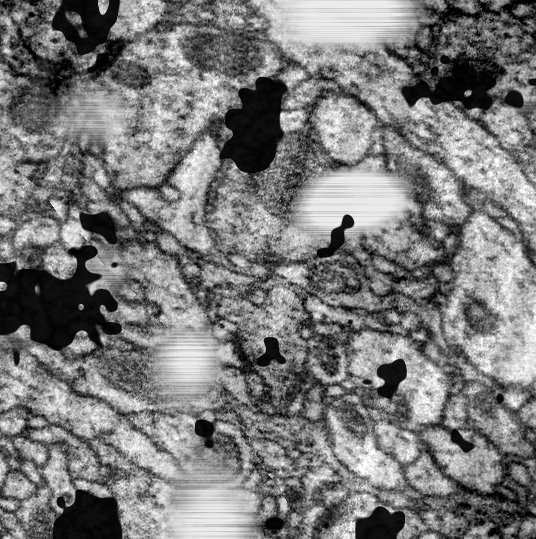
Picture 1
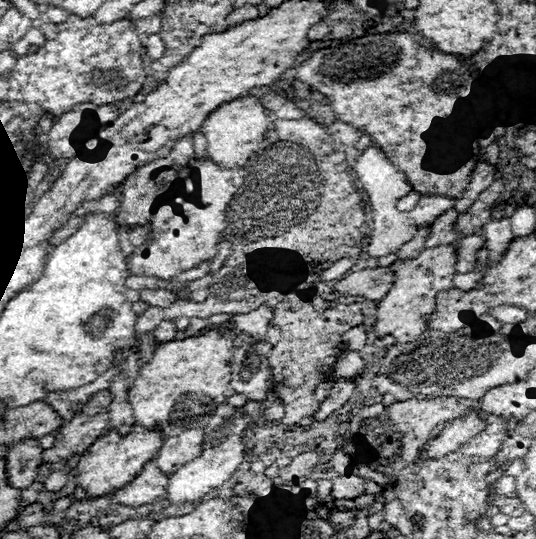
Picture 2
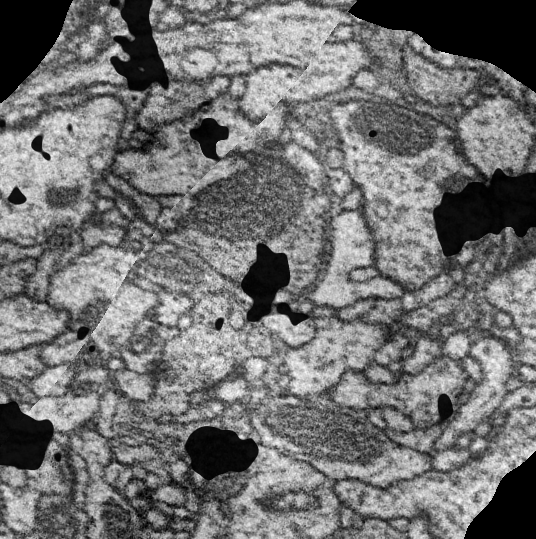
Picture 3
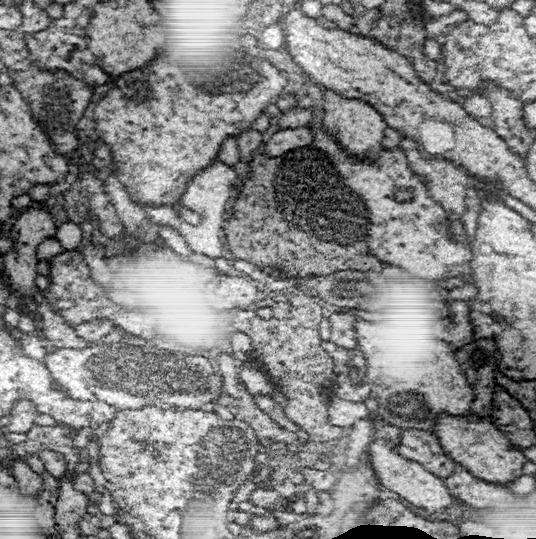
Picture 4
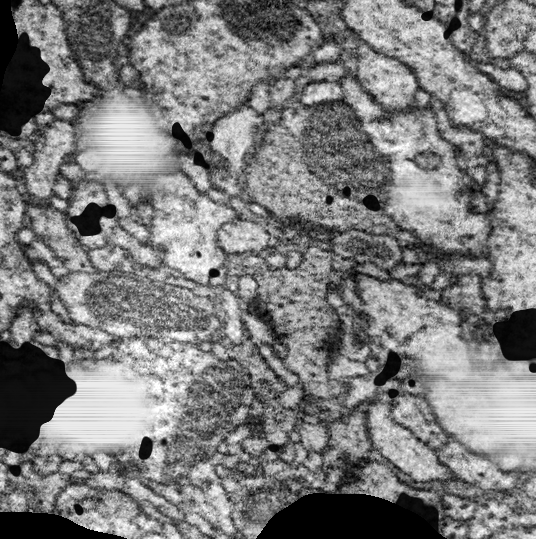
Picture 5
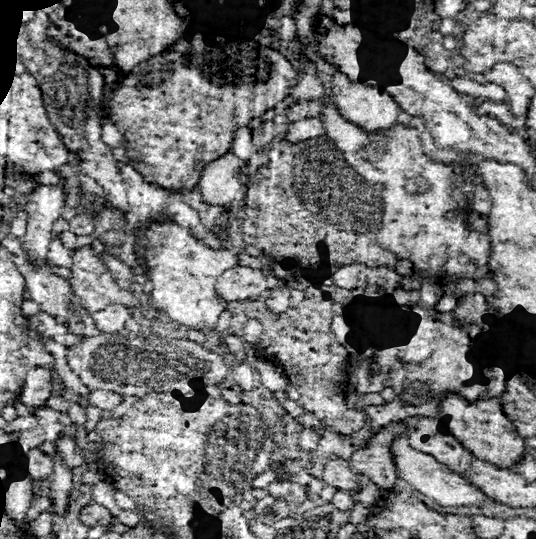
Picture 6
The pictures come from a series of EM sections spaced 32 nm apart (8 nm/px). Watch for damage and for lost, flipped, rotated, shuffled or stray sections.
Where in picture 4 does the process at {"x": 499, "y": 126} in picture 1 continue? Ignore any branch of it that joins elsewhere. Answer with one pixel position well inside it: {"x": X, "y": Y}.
{"x": 507, "y": 110}

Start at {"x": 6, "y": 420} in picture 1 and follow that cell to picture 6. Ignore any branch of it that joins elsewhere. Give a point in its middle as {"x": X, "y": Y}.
{"x": 39, "y": 382}

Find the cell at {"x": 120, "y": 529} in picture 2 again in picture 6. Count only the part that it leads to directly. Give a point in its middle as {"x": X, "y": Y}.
{"x": 489, "y": 528}

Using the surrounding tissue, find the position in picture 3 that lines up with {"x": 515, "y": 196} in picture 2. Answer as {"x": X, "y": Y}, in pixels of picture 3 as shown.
{"x": 460, "y": 320}

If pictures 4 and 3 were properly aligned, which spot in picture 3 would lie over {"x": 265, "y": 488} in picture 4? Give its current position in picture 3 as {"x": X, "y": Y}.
{"x": 172, "y": 486}

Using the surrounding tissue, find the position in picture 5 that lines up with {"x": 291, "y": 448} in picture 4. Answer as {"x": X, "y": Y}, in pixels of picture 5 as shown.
{"x": 286, "y": 398}

